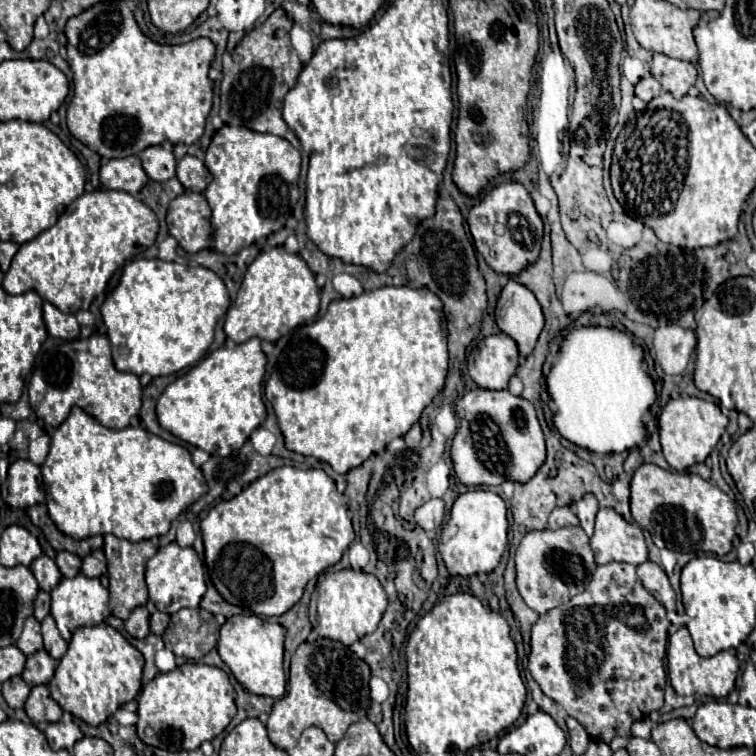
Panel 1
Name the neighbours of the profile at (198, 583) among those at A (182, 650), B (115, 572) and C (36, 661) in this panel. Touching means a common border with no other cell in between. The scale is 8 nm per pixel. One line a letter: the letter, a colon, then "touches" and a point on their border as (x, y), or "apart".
A: touches (184, 607)
B: touches (144, 575)
C: apart

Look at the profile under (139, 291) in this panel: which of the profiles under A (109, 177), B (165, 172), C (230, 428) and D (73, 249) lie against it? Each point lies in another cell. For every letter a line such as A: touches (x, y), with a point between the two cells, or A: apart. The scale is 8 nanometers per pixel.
A: apart
B: apart
C: touches (199, 360)
D: touches (130, 260)

